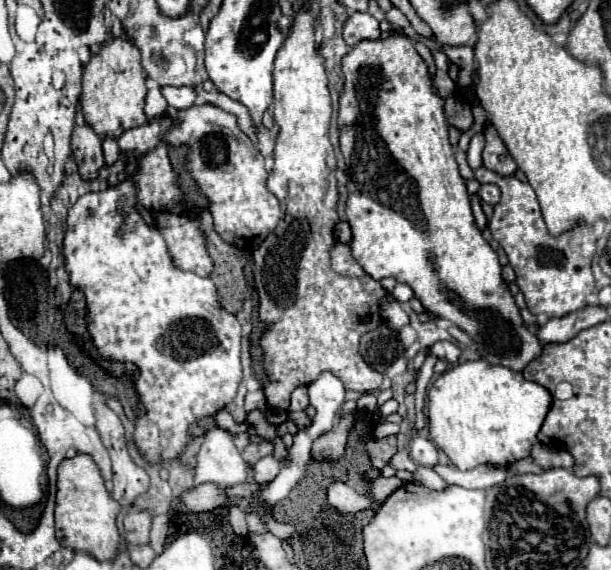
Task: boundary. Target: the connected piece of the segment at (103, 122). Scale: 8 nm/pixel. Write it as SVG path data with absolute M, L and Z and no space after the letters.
M112 38L102 44L96 54L92 54L90 62L84 66L82 78L82 112L92 130L100 136L118 138L124 130L142 126L146 122L144 116L144 98L146 98L146 72L140 64L140 50L136 44L126 38Z

